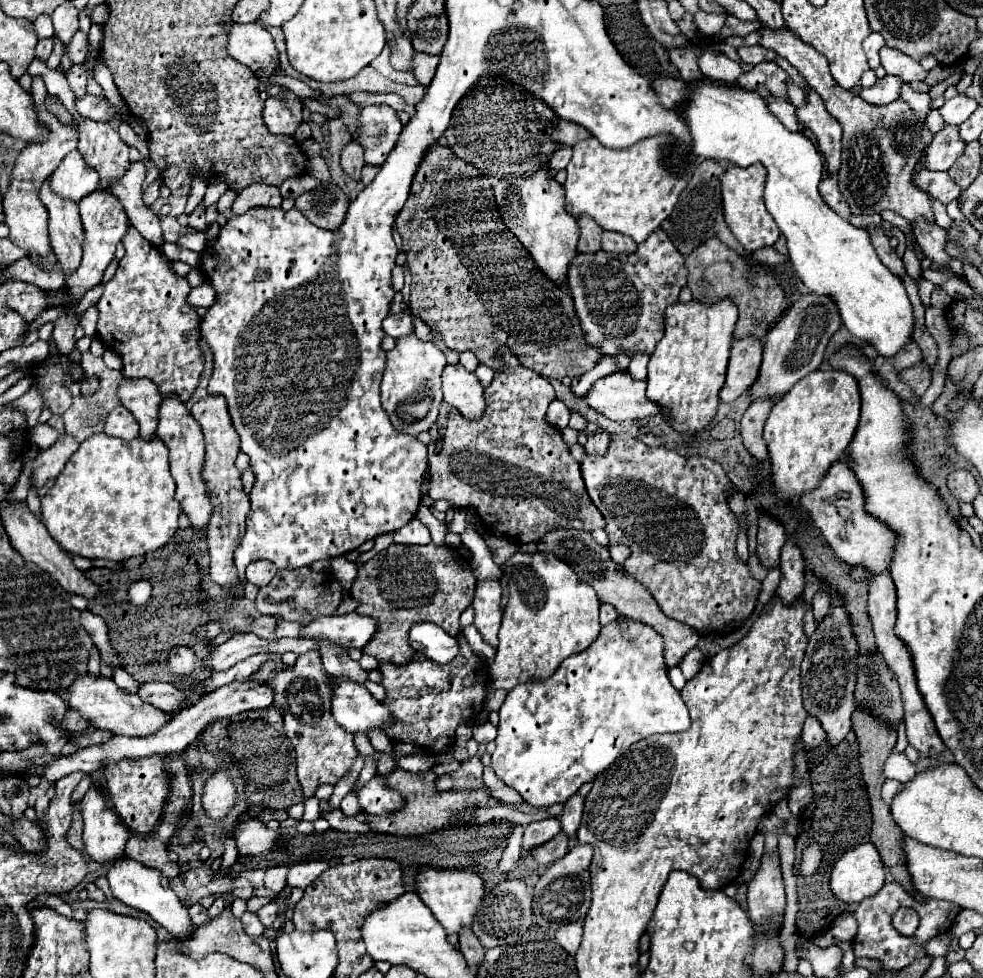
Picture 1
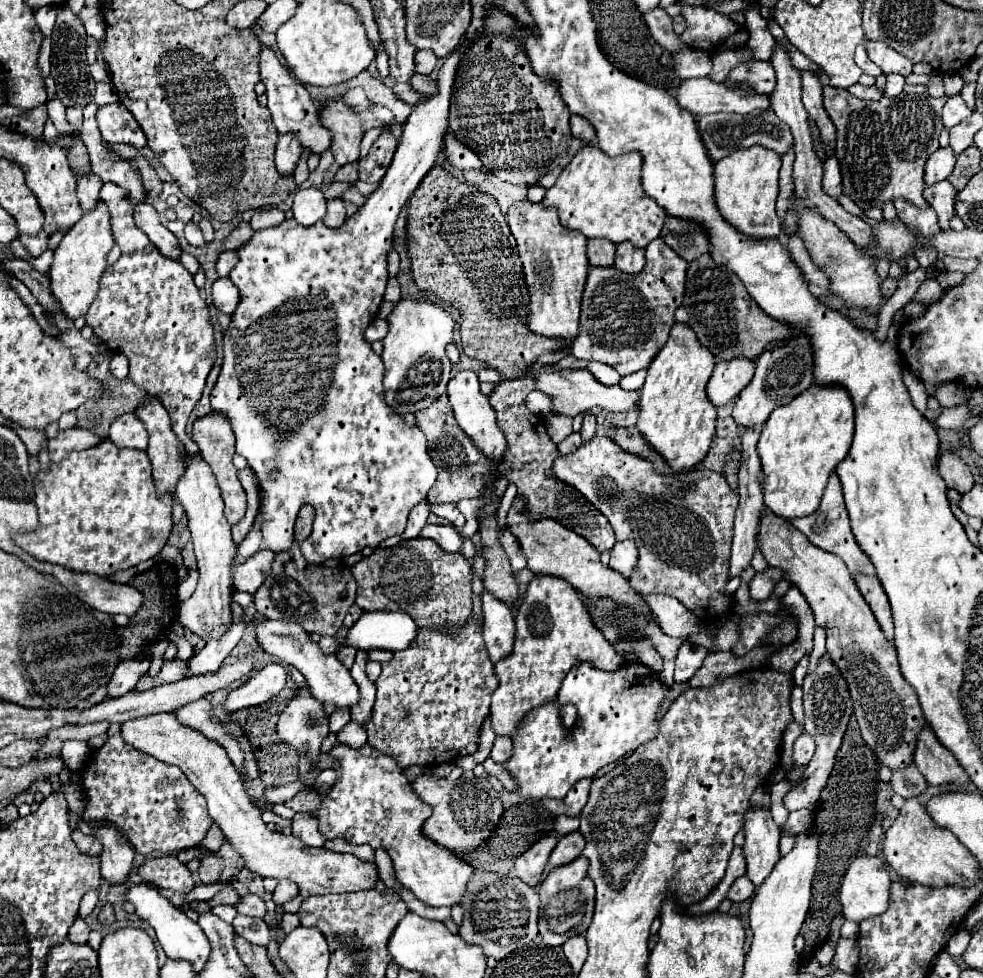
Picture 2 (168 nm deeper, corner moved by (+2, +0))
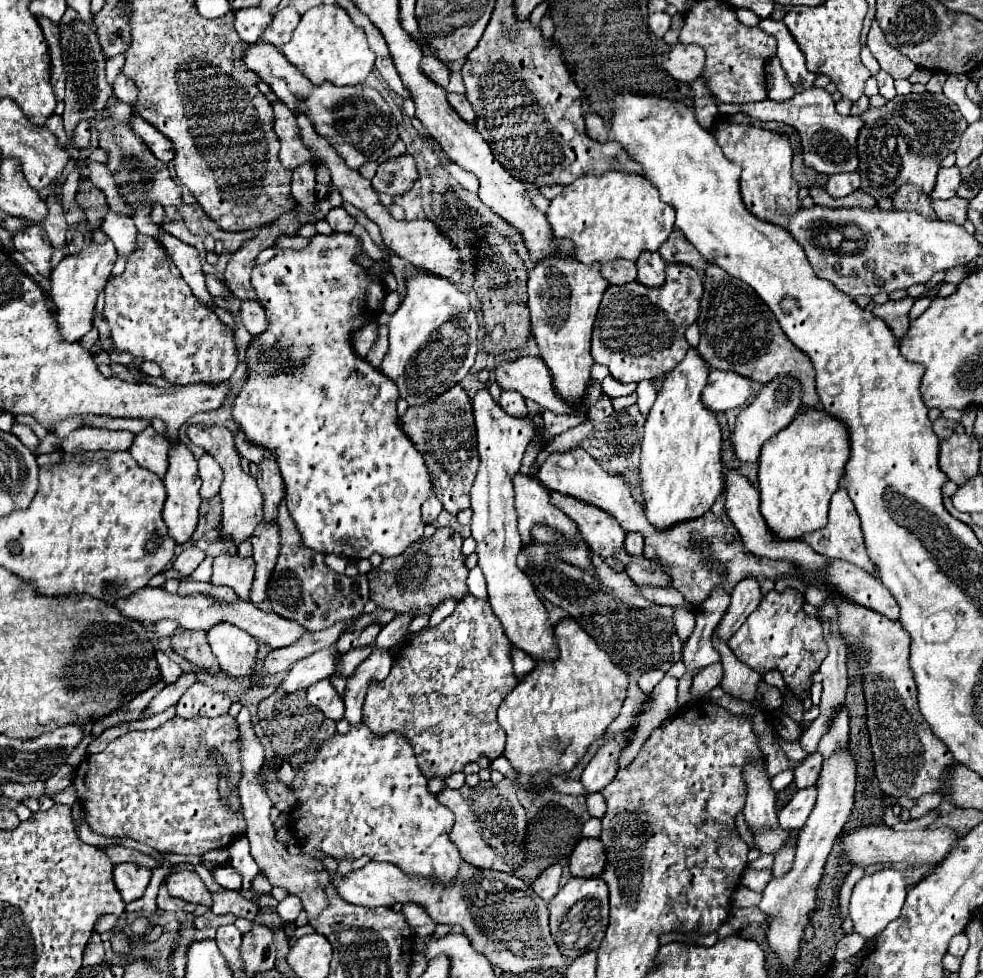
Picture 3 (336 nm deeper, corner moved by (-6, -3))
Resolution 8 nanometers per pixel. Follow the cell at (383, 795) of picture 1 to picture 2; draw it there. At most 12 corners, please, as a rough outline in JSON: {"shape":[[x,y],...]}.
{"shape":[[337,742],[325,838],[385,848],[421,902],[455,906],[473,868],[423,838],[397,762]]}

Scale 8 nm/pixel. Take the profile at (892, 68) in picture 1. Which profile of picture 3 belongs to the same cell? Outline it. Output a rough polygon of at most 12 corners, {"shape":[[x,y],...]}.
{"shape":[[877,21],[867,47],[893,79],[907,79],[917,69],[885,41]]}

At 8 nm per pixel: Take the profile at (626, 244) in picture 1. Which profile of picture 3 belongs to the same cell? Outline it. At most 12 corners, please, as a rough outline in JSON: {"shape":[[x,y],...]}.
{"shape":[[641,253],[637,283],[655,289],[665,283],[659,253]]}

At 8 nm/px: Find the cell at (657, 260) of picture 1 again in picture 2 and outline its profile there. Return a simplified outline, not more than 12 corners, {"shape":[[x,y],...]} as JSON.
{"shape":[[655,238],[639,274],[589,266],[571,354],[621,376],[669,338],[687,262]]}

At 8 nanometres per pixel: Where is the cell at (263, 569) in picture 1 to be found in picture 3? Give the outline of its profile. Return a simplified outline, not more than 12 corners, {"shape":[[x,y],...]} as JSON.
{"shape":[[215,557],[211,583],[249,599],[251,557]]}

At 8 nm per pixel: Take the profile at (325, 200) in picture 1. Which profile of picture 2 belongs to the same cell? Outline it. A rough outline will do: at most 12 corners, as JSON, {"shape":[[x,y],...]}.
{"shape":[[341,198],[327,202],[323,224],[339,228],[345,222],[345,204]]}

